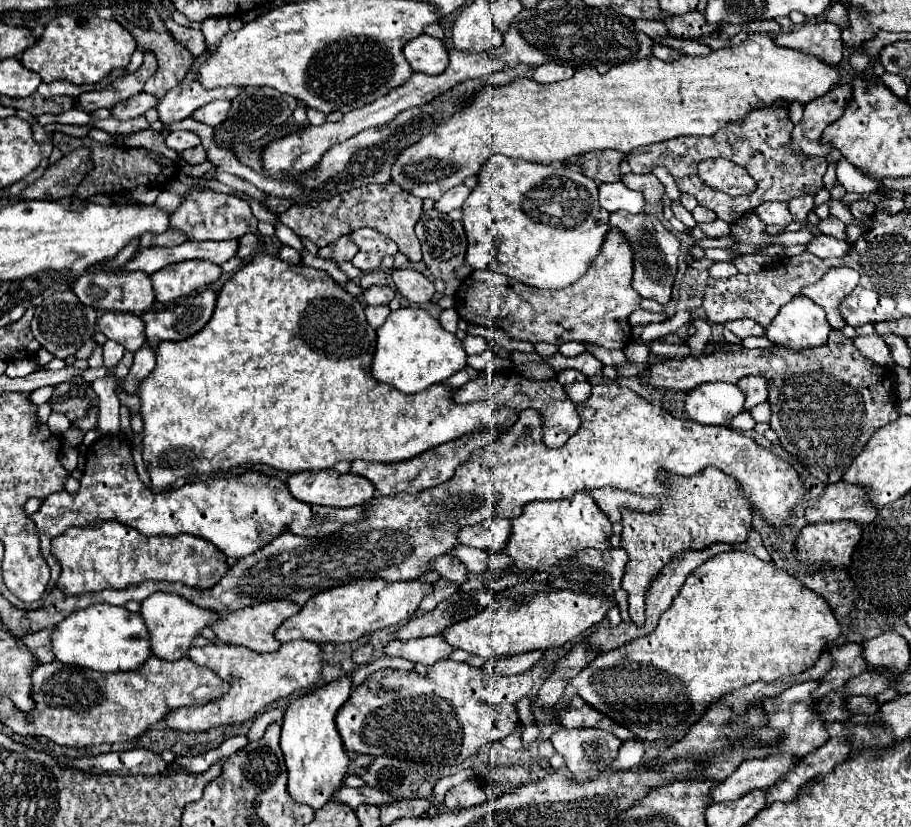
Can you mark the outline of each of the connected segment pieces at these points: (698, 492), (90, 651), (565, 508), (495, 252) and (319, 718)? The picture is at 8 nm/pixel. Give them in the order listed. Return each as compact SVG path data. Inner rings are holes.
M706 467L698 475L680 477L674 473L658 473L658 479L668 487L666 499L656 513L640 513L622 509L622 549L628 553L622 589L628 591L630 619L638 625L644 623L644 595L646 587L660 569L674 559L674 555L688 549L704 549L712 543L742 543L752 527L750 501L742 497L738 481L720 469Z
M96 603L78 609L56 623L52 631L52 653L54 659L64 665L112 673L138 669L138 665L150 657L150 643L146 641L146 625L142 625L138 613L130 613L124 607Z
M574 493L572 497L560 499L560 501L532 501L526 505L520 517L512 521L512 533L502 549L512 563L514 569L520 573L526 571L546 571L550 565L554 565L556 557L570 557L570 553L576 553L578 549L608 549L610 543L604 543L612 535L612 523L608 517L598 509L594 499L586 493Z
M492 155L480 169L478 173L478 185L472 189L470 197L464 201L462 205L464 209L464 217L462 217L462 223L464 223L464 229L466 229L466 237L468 237L468 253L466 253L466 261L474 267L474 269L492 269L492 271L498 271L498 273L504 273L524 285L530 285L530 287L538 287L538 289L564 289L568 287L570 283L574 283L576 279L580 279L590 261L600 253L600 247L602 247L602 241L606 237L606 231L610 229L608 227L608 219L610 219L610 213L606 209L600 207L598 203L598 185L594 181L590 181L590 177L586 177L584 173L580 173L576 167L568 167L568 165L540 165L540 163L532 163L532 161L522 161L522 159L510 159L510 157L504 157L504 155Z
M342 675L336 681L308 695L292 699L292 703L286 709L282 721L280 745L288 769L288 793L290 799L300 805L310 805L312 809L320 809L342 787L342 779L348 771L350 759L338 735L334 717L336 711L348 701L350 693L352 693L350 675Z

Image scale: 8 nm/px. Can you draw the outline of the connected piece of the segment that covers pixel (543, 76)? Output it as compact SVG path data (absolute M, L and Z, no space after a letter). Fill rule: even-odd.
M548 61L540 67L534 69L532 77L538 81L538 83L556 83L556 81L562 81L562 79L570 79L574 75L574 69L572 67L566 67L566 65L558 65L554 61Z

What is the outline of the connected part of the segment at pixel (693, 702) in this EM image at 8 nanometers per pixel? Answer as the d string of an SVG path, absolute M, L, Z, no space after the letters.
M726 551L726 553L718 553L716 557L708 559L706 563L702 563L694 573L690 573L690 577L686 577L684 585L680 587L678 595L674 597L672 605L662 613L658 627L644 637L638 637L626 645L622 645L616 651L608 651L608 653L600 653L586 669L582 669L582 673L578 677L574 677L572 685L576 687L576 693L584 699L584 703L588 703L590 707L594 707L596 711L604 713L606 717L610 717L612 721L620 723L622 727L630 729L638 739L642 741L656 741L656 739L670 739L674 735L680 735L684 731L688 731L706 711L708 707L722 695L738 689L738 687L746 687L752 685L756 681L766 681L766 683L774 683L778 679L782 679L784 675L798 675L806 669L810 669L810 665L814 665L814 661L818 661L820 653L824 651L828 641L834 641L840 635L840 625L832 613L832 609L828 607L828 603L816 595L814 591L806 589L796 577L788 575L782 569L776 569L772 563L764 563L758 557L744 553L744 551Z

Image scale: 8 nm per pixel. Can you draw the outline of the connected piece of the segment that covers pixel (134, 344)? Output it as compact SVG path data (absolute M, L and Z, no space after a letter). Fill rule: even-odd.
M108 311L98 319L98 329L112 341L124 345L130 353L136 353L144 343L144 323L134 313Z

